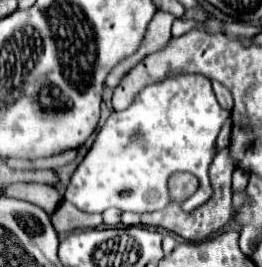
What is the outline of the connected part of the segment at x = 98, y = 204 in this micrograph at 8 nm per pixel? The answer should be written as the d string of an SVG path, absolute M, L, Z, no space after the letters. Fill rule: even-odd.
M179 74L149 84L135 96L133 104L121 112L113 112L103 128L99 130L93 146L85 154L83 162L75 168L63 198L75 204L83 212L103 212L107 208L119 208L129 212L155 212L165 208L169 198L169 178L175 172L191 172L199 180L197 192L181 202L181 210L193 212L205 200L211 198L213 188L209 182L209 166L217 154L217 136L227 120L227 110L223 110L211 88L211 80L201 74Z

